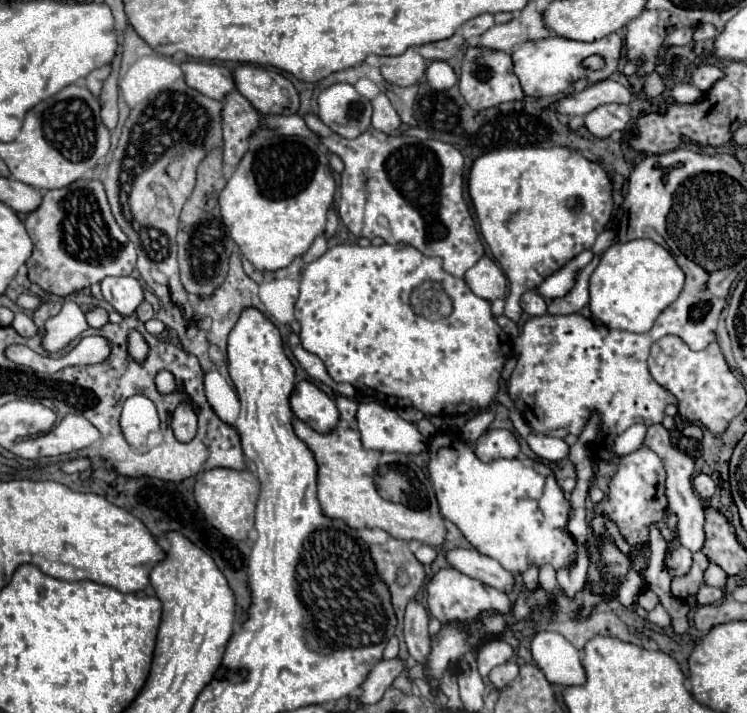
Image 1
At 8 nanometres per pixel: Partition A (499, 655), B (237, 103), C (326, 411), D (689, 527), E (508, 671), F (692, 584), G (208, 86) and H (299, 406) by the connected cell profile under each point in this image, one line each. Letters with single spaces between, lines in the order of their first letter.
A
B
C H
D
E
F
G

